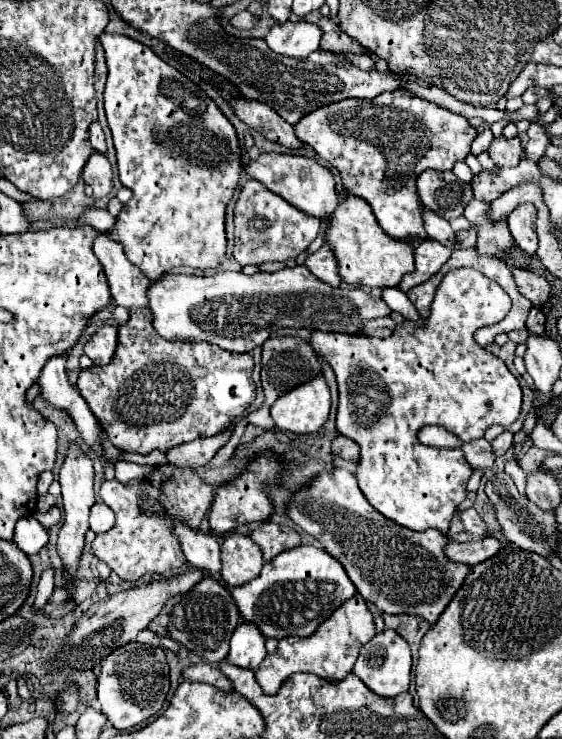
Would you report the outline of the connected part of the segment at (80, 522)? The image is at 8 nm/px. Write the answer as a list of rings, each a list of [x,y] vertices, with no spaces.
[[[70,442],[70,446],[68,446],[68,454],[66,454],[64,464],[60,468],[60,478],[58,480],[60,480],[60,486],[62,486],[62,498],[64,498],[64,524],[62,524],[62,530],[58,534],[58,554],[64,562],[66,580],[72,580],[72,572],[76,572],[80,556],[82,556],[84,534],[88,532],[88,512],[94,504],[92,460],[74,442]]]

